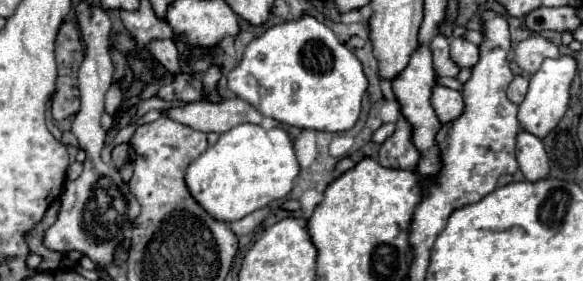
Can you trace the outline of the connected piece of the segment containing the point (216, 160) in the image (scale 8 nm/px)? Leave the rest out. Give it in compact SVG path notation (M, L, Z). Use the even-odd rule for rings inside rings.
M244 123L222 133L216 145L208 147L190 163L186 169L186 187L206 213L214 215L214 219L232 223L266 207L270 201L284 199L290 193L298 171L294 145L286 129L264 129L260 125Z

